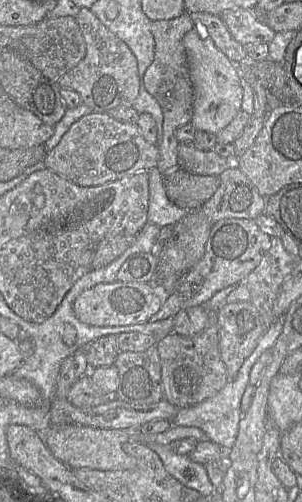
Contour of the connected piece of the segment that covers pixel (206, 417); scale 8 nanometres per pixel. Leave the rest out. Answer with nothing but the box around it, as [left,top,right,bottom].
[170,316,284,450]

